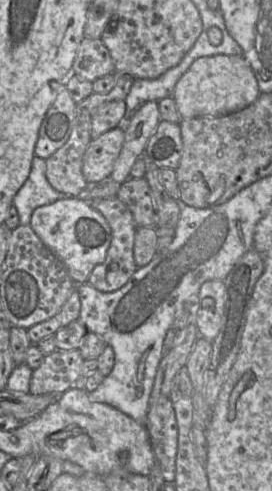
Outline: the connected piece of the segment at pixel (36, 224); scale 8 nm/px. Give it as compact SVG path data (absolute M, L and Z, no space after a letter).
M64 198L36 208L29 226L65 266L76 285L88 282L95 266L104 262L111 242L111 229L105 218L91 203L78 198Z

